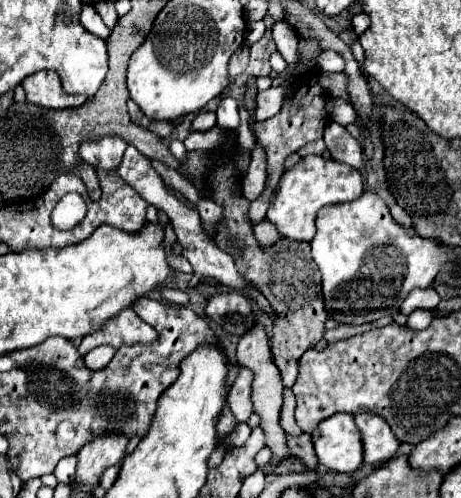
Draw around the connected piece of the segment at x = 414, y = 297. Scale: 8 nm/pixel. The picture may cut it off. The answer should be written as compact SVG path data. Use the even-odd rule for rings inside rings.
M431 287L429 289L413 289L409 293L409 297L403 301L399 311L405 313L405 315L409 315L411 309L419 309L419 307L435 311L439 303L441 303L441 297L439 297L439 293L435 289L431 289Z

